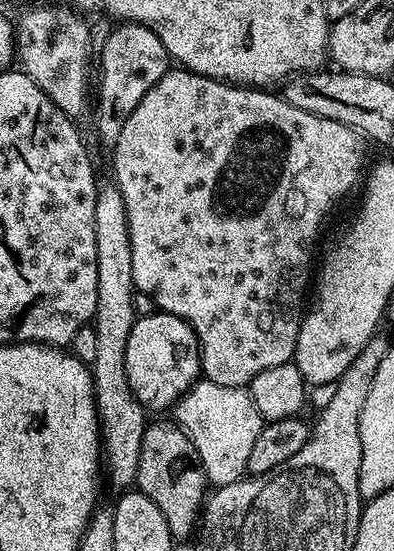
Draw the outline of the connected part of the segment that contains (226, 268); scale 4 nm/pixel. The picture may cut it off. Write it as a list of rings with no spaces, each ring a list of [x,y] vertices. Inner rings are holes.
[[[171,68],[165,73],[147,92],[144,98],[137,104],[137,108],[133,109],[132,115],[125,120],[125,126],[121,129],[121,136],[117,139],[117,144],[113,149],[115,155],[115,178],[114,185],[119,187],[121,196],[125,202],[125,212],[129,224],[129,244],[133,256],[133,280],[135,281],[135,289],[138,293],[148,294],[156,307],[162,313],[172,314],[181,320],[185,320],[193,328],[193,332],[199,341],[199,369],[202,377],[213,384],[221,384],[222,386],[237,386],[240,388],[250,387],[253,376],[257,376],[257,372],[265,372],[265,368],[277,368],[277,364],[285,364],[292,361],[295,357],[295,345],[297,344],[297,332],[299,325],[303,323],[303,315],[305,313],[305,302],[303,306],[303,297],[308,297],[309,283],[313,278],[313,266],[311,270],[311,254],[307,251],[307,246],[311,246],[315,242],[315,237],[319,234],[319,229],[323,226],[323,221],[327,218],[327,213],[350,192],[351,189],[360,185],[361,179],[365,174],[365,166],[363,168],[363,142],[358,130],[352,126],[341,124],[337,120],[329,120],[321,116],[313,116],[313,112],[305,112],[301,108],[293,108],[293,104],[289,104],[278,93],[268,92],[263,88],[240,88],[238,85],[230,82],[220,82],[218,78],[207,78],[204,74],[195,74],[186,68]]]

